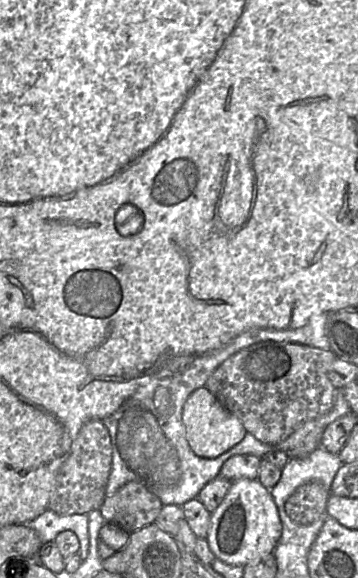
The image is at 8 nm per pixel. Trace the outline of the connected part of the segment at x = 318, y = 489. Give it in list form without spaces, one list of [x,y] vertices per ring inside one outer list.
[[[312,480],[299,486],[287,499],[285,511],[300,525],[309,525],[326,512],[331,491],[320,481]]]

